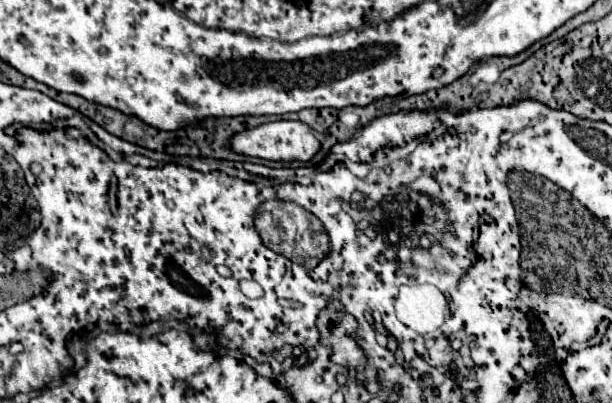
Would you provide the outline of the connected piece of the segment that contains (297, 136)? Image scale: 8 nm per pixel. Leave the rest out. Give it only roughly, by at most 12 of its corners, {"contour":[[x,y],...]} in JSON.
{"contour":[[272,121],[232,137],[232,149],[268,161],[310,161],[312,127]]}

